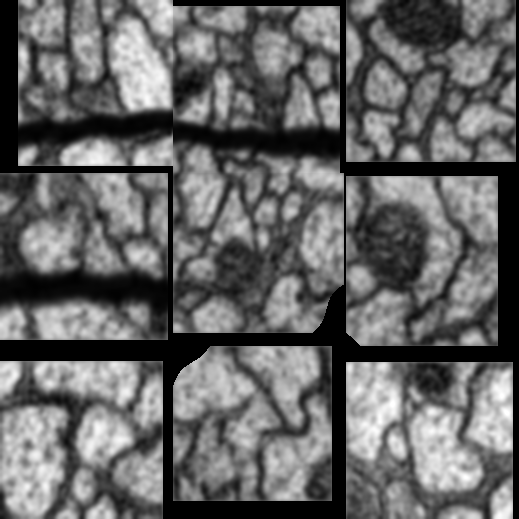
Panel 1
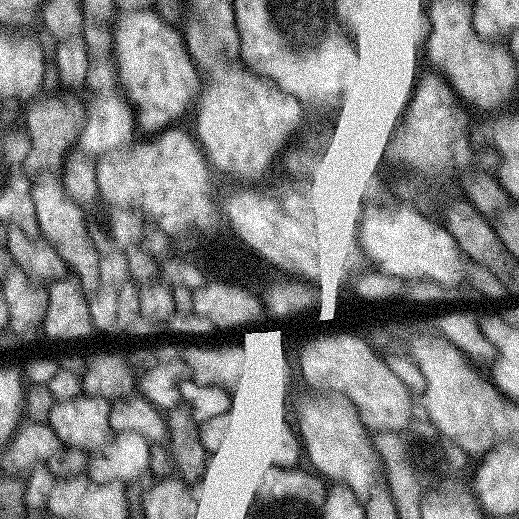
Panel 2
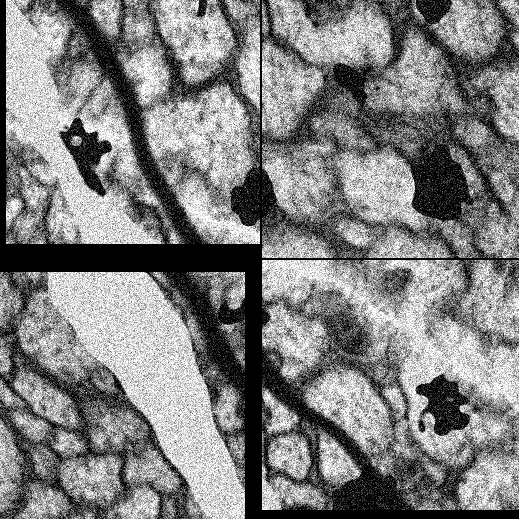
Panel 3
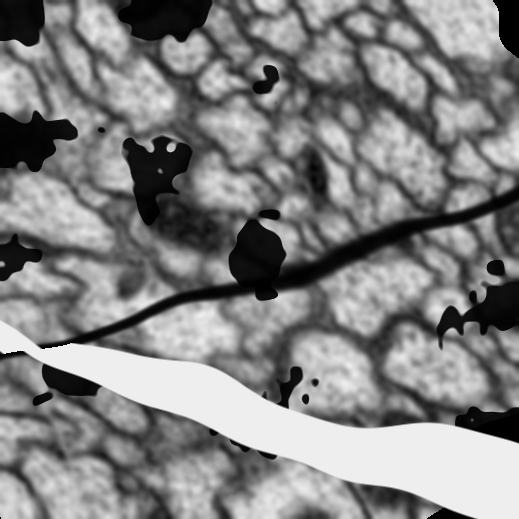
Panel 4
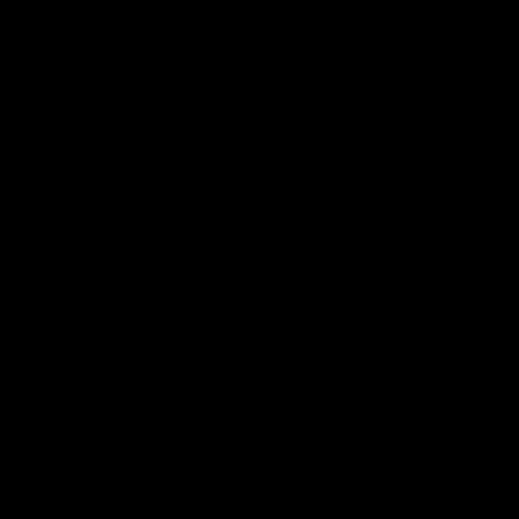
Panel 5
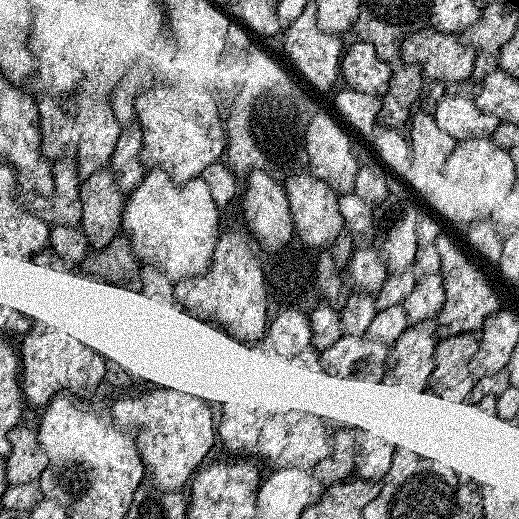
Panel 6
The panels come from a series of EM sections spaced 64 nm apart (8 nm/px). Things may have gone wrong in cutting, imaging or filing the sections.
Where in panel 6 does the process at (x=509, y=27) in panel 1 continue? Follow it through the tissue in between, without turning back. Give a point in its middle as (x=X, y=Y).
(x=493, y=29)

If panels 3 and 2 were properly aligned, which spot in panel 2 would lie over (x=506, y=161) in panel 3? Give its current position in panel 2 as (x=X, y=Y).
(x=511, y=216)

